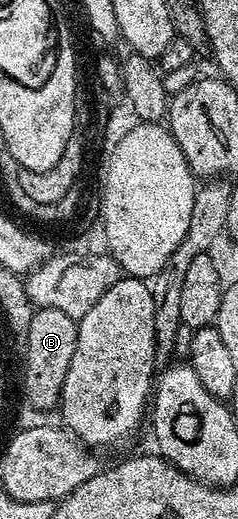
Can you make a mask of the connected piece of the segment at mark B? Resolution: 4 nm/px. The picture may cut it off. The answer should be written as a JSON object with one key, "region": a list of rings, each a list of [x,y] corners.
{"region":[[[45,308],[34,310],[28,333],[24,337],[29,341],[28,378],[23,383],[29,403],[37,411],[49,411],[61,401],[63,381],[67,369],[71,369],[71,357],[75,357],[78,320],[72,319],[59,309]]]}

